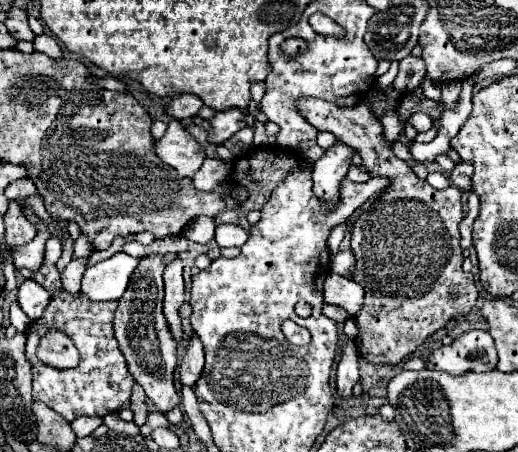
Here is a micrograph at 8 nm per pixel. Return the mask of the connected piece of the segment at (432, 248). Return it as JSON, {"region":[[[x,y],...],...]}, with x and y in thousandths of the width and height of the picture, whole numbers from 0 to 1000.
{"region":[[[591,217],[575,226],[575,243],[583,257],[610,279],[614,288],[641,292],[653,310],[672,319],[676,327],[691,332],[699,345],[699,363],[710,372],[718,389],[753,389],[757,407],[745,425],[707,465],[680,500],[680,558],[691,575],[680,619],[699,628],[707,642],[703,681],[687,699],[695,721],[695,739],[683,748],[695,788],[722,805],[768,805],[780,801],[826,743],[842,730],[857,726],[865,708],[880,699],[900,699],[923,659],[923,637],[915,628],[915,611],[892,597],[892,549],[888,549],[888,513],[884,496],[896,482],[888,434],[892,425],[876,412],[861,420],[842,420],[826,403],[811,398],[792,367],[757,341],[753,319],[737,310],[737,279],[718,252],[710,230],[691,230],[680,239],[653,239],[625,221]]]}

